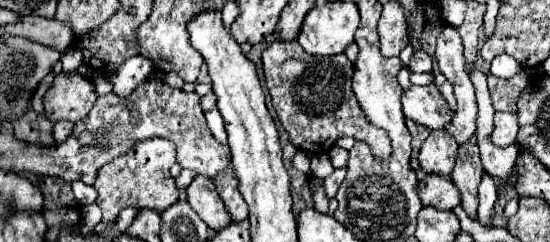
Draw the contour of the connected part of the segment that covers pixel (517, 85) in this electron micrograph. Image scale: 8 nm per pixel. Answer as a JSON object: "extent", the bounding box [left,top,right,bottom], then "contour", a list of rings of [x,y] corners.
{"extent":[488,70,528,112],"contour":[[[522,70],[516,76],[504,80],[488,76],[488,86],[492,92],[492,105],[495,111],[516,112],[516,100],[528,84],[528,74]]]}

